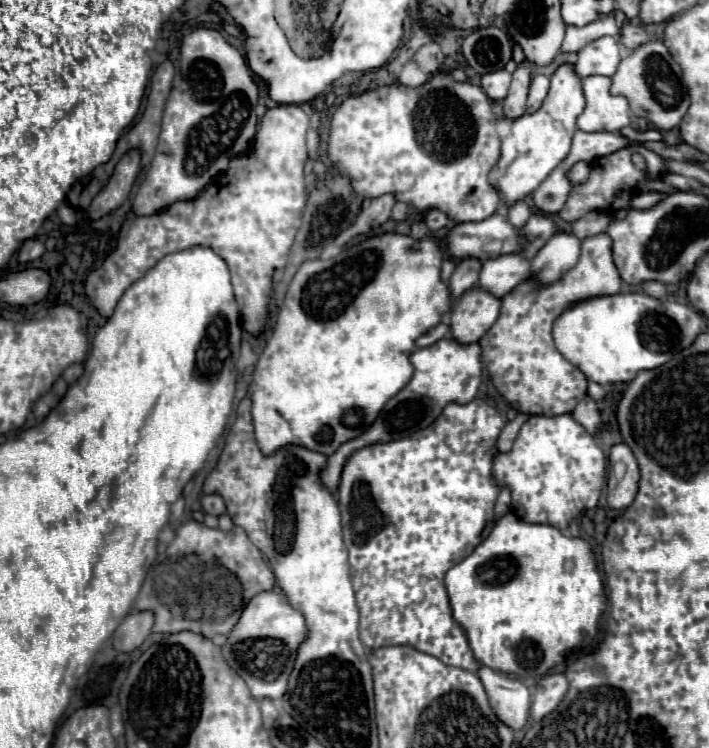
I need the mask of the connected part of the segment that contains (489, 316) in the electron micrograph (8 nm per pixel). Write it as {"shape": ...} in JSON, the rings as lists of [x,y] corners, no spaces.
{"shape":[[[480,287],[462,293],[452,311],[452,337],[460,343],[476,343],[500,315],[500,299]]]}

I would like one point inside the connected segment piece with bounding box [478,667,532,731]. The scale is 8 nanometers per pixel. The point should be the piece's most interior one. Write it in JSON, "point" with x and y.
{"point":[510,699]}

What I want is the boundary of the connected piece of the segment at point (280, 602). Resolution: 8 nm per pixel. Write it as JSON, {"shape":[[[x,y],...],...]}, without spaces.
{"shape":[[[264,591],[246,605],[222,651],[228,665],[246,681],[254,697],[280,699],[286,693],[288,677],[294,669],[294,659],[302,639],[306,639],[304,615],[290,607],[290,603],[286,603],[286,595],[280,591]]]}

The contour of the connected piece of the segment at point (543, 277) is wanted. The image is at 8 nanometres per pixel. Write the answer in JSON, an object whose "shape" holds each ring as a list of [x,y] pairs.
{"shape":[[[556,233],[532,259],[532,277],[546,285],[558,281],[578,263],[582,239],[572,233]]]}

